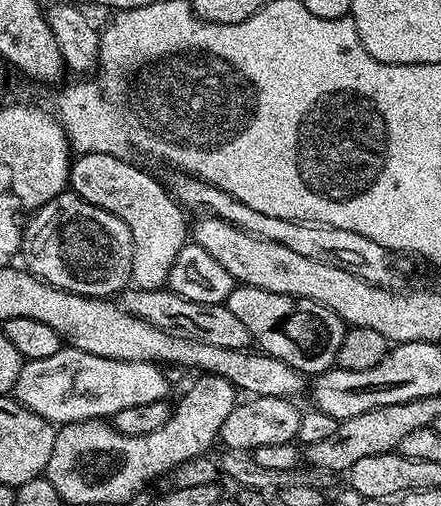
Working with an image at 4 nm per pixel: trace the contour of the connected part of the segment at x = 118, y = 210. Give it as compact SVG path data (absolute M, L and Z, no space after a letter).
M106 153L76 155L70 163L68 187L71 194L126 224L132 238L131 286L138 290L158 290L168 282L174 257L189 242L190 223L184 220L185 212L165 188L163 191L156 183L144 183L140 187L140 171L128 161Z

